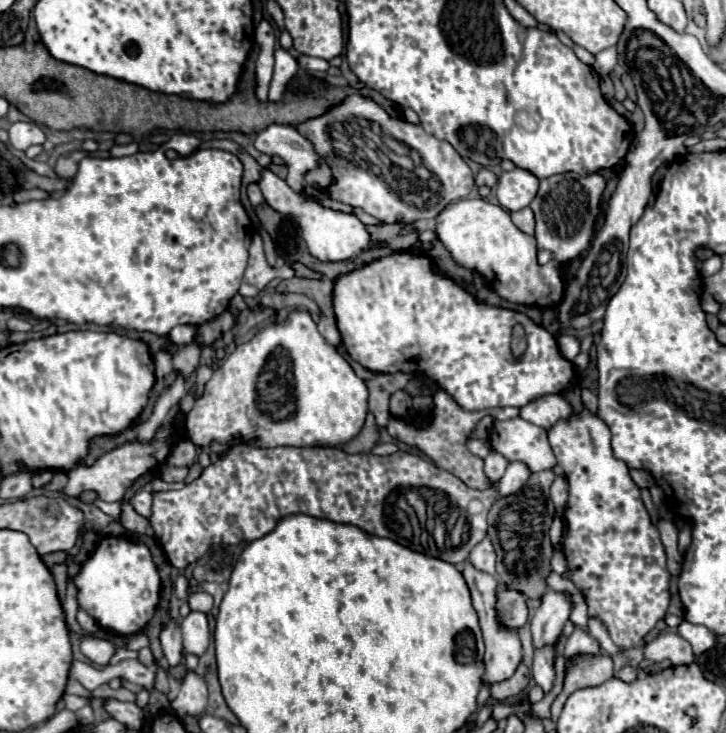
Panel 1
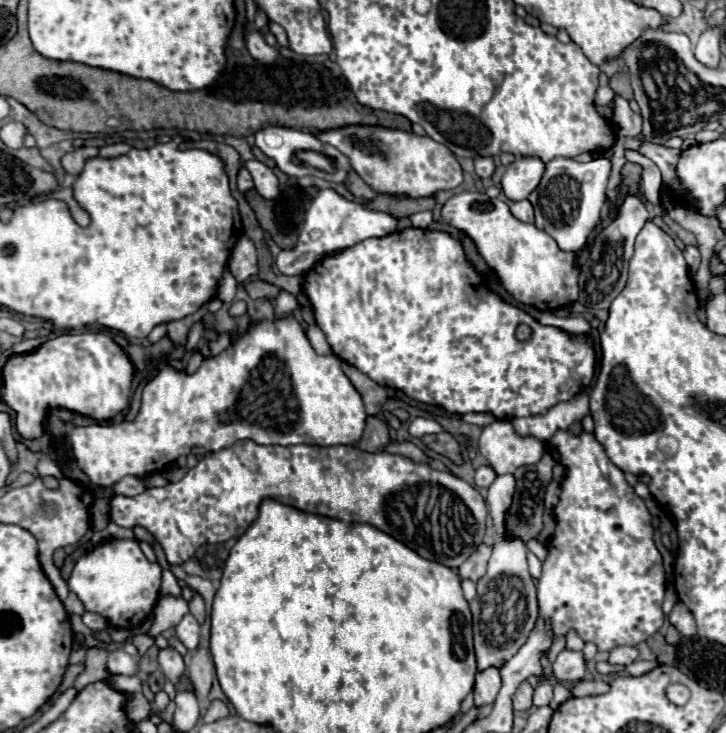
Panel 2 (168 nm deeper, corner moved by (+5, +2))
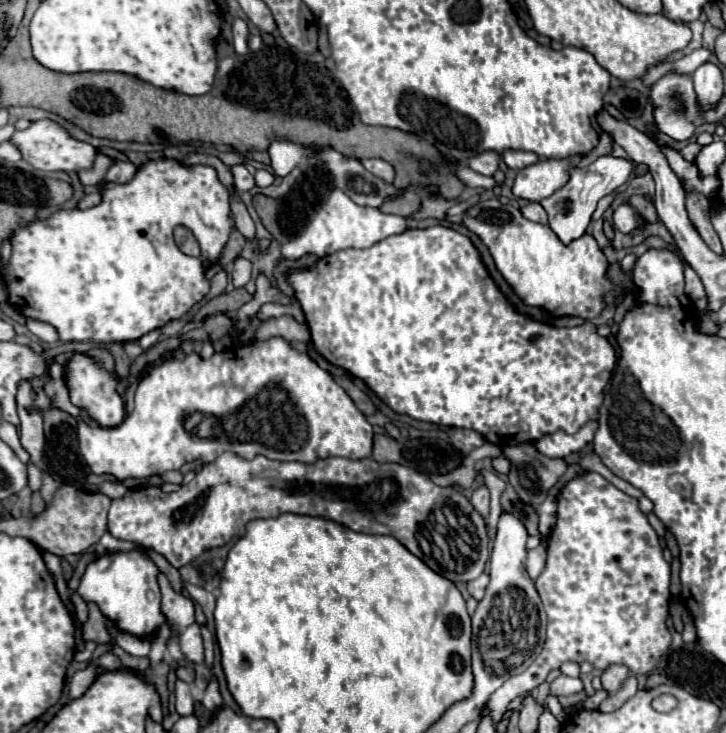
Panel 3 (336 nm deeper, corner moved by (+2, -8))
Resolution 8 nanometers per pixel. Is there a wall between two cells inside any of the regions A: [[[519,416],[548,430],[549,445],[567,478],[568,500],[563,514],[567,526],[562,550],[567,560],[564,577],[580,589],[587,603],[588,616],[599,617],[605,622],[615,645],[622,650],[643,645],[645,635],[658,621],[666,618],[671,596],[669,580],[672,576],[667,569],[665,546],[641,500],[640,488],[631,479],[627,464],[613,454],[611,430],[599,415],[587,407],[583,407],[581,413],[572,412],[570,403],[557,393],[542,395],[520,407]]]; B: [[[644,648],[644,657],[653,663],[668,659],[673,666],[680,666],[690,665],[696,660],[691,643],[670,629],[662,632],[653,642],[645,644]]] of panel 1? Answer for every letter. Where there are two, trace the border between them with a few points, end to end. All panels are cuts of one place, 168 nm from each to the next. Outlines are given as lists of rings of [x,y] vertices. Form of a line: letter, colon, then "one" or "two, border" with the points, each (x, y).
A: two, border (571, 411), (567, 417), (560, 418), (548, 430)
B: one

